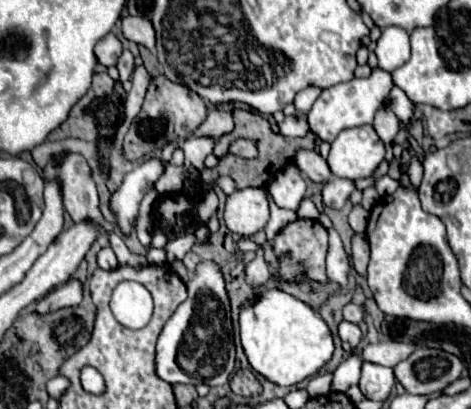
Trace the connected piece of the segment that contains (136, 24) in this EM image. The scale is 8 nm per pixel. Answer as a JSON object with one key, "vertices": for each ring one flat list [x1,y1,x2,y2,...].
{"vertices":[[123,16,123,34,125,38,143,44,151,52,155,52,155,30,149,18,143,16]]}

